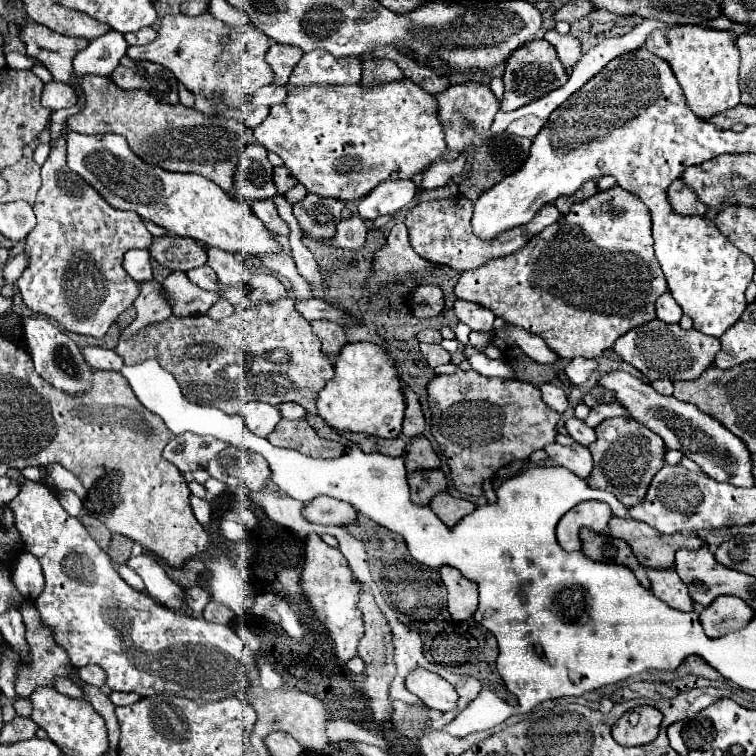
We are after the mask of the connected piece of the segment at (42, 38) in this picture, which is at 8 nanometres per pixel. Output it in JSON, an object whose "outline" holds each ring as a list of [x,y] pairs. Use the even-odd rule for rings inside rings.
{"outline":[[[27,21],[19,29],[19,39],[25,43],[27,55],[43,63],[51,71],[51,75],[63,83],[69,83],[75,53],[85,49],[89,43],[81,37],[53,33],[49,27],[37,25],[35,21]]]}

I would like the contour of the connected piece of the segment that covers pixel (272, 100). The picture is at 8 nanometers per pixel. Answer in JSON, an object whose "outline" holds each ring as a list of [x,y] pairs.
{"outline":[[[267,85],[267,87],[261,87],[259,91],[255,91],[251,95],[251,103],[253,105],[265,105],[265,107],[273,107],[277,103],[283,103],[287,95],[287,89],[285,87],[277,87],[277,85]]]}

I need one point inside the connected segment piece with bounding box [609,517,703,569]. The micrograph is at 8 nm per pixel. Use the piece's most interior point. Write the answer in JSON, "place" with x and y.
{"place":[656,552]}

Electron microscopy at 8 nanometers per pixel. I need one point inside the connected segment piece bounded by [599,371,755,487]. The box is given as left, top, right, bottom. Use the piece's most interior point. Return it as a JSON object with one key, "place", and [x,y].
{"place":[721,455]}

